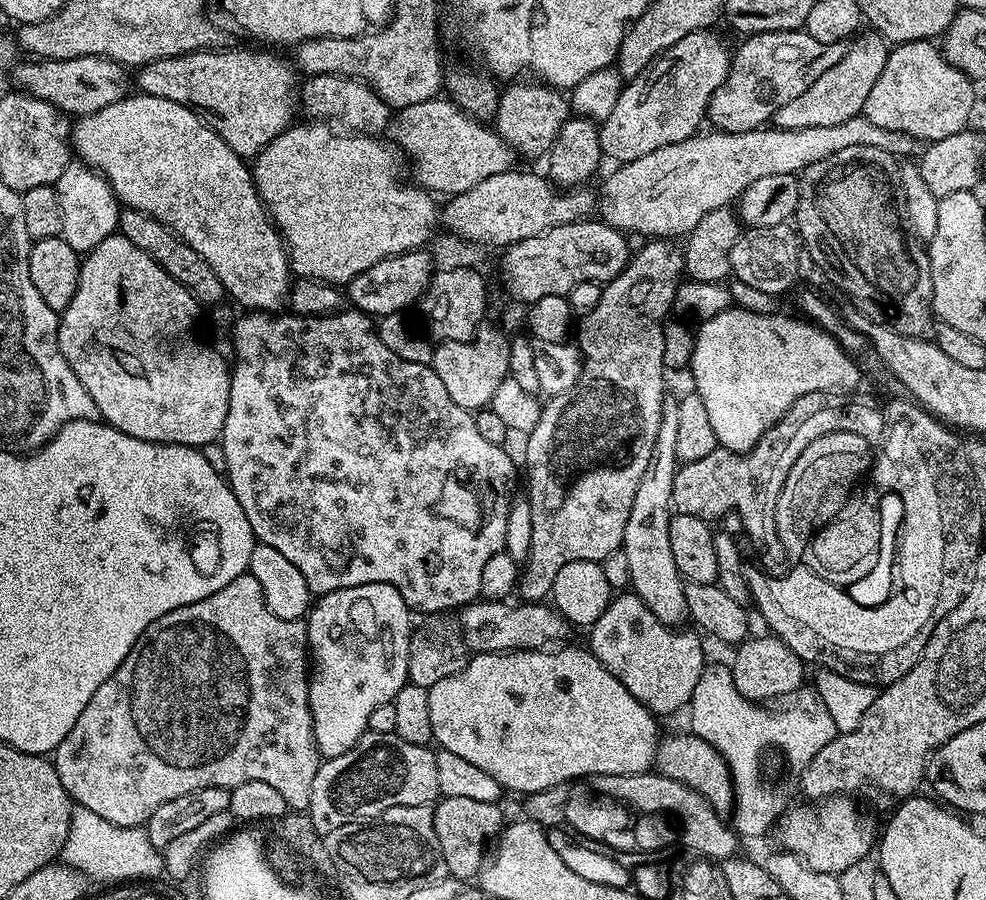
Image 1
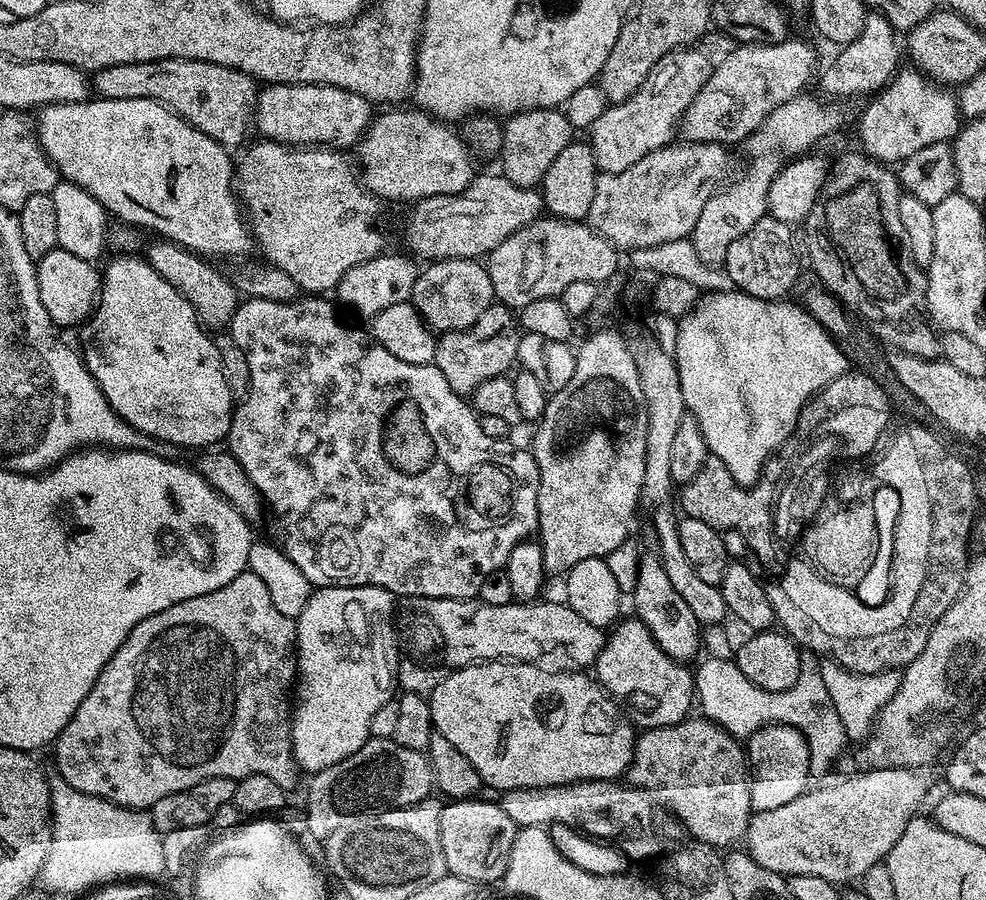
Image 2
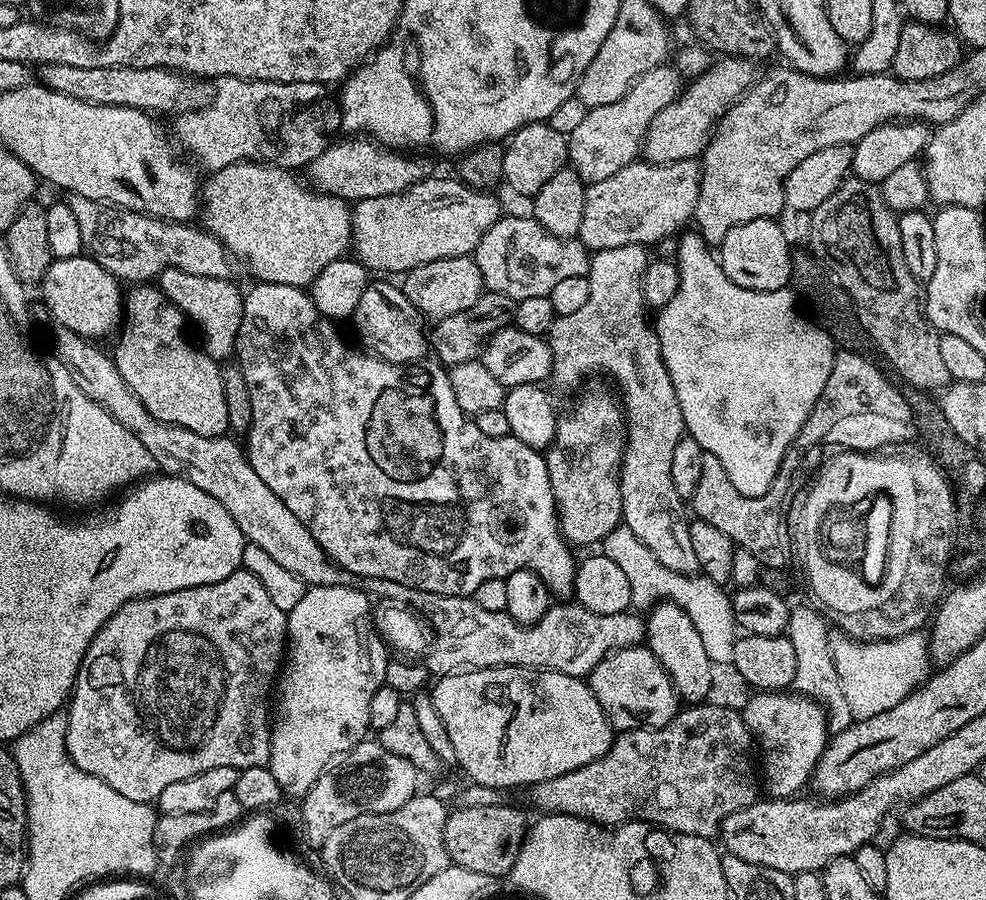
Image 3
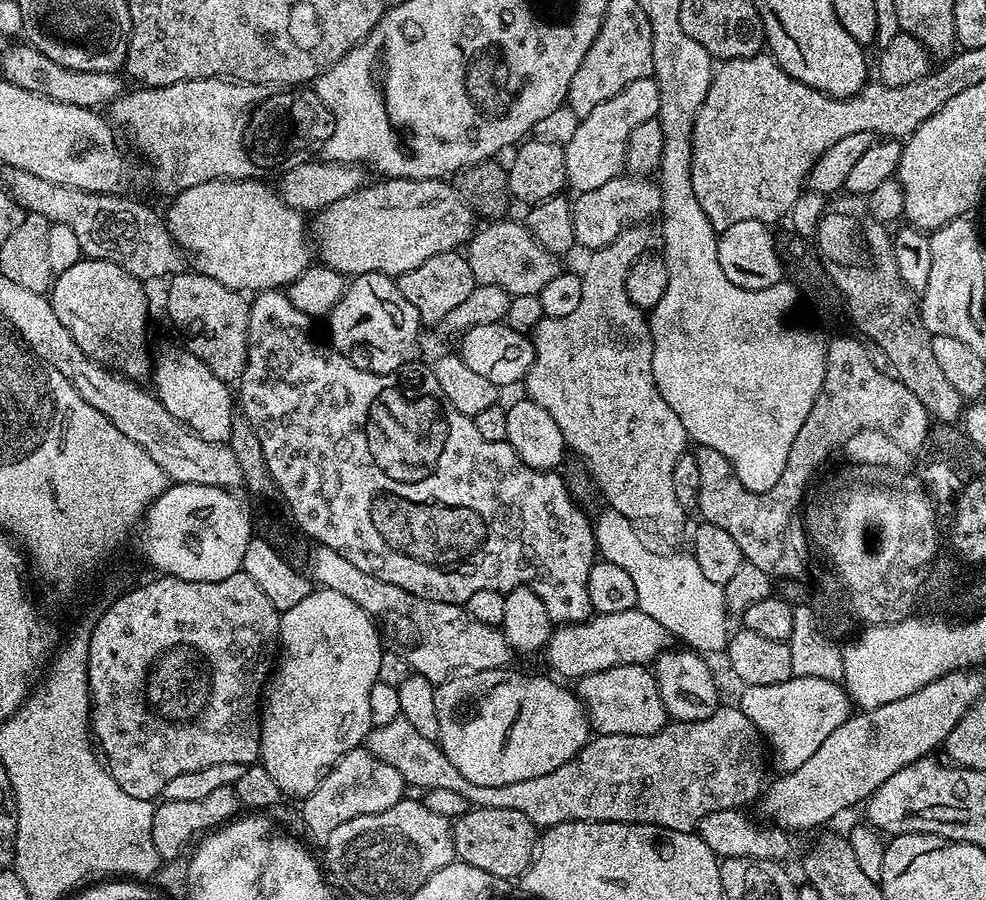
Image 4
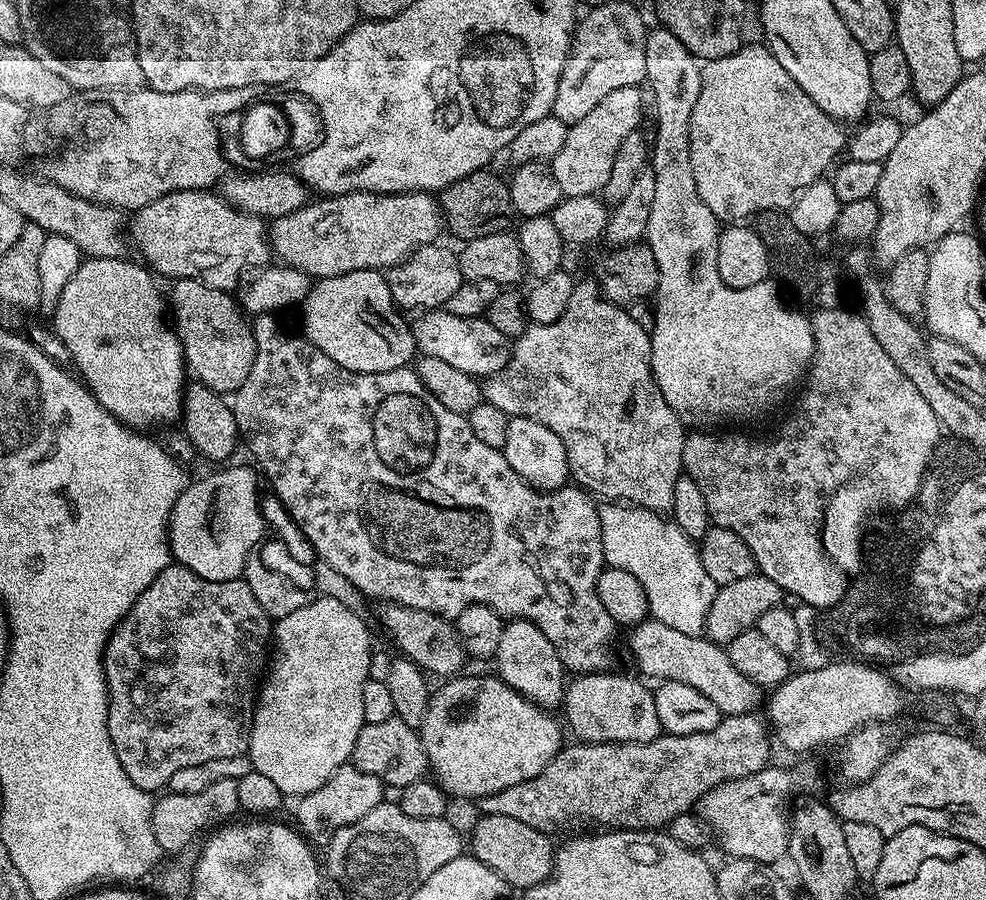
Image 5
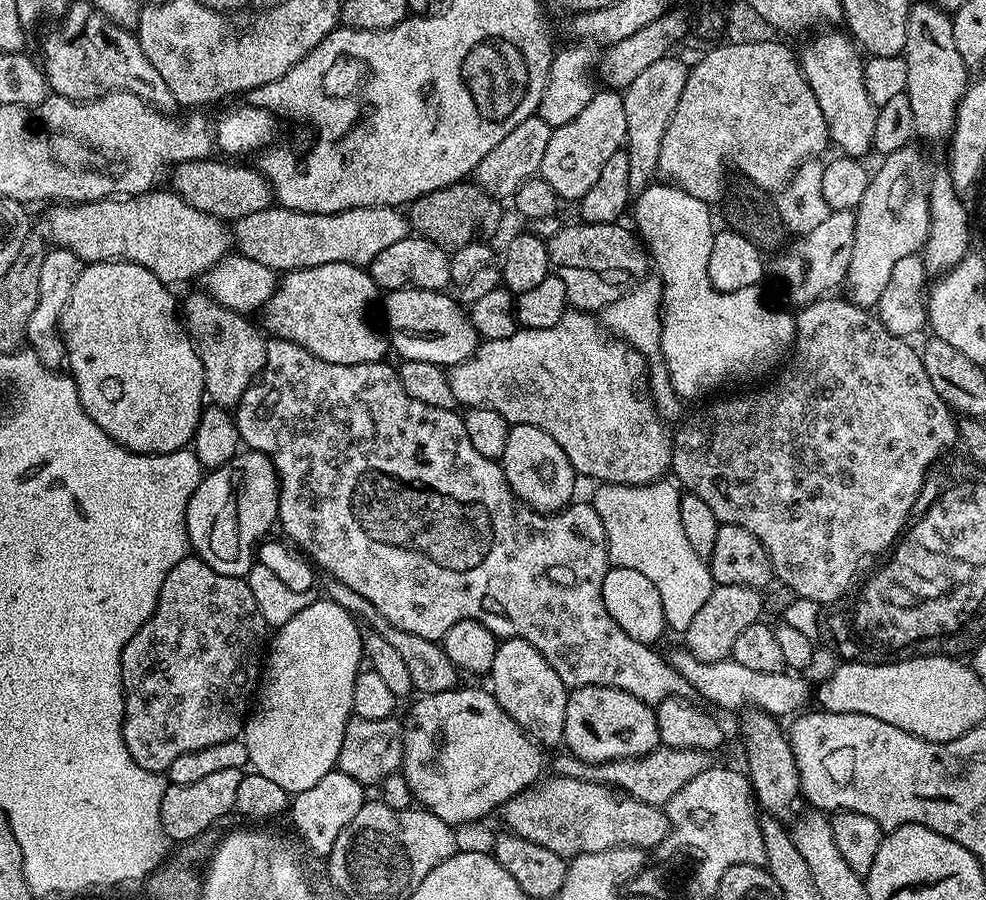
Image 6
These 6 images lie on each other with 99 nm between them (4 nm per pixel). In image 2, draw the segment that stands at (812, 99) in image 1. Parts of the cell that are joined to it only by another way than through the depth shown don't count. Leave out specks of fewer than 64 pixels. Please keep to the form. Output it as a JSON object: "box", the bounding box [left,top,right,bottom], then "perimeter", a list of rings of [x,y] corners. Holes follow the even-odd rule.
{"box":[820,11,902,100],"perimeter":[[[869,11],[866,22],[862,26],[862,34],[854,38],[854,42],[843,45],[840,52],[832,60],[832,65],[824,72],[820,80],[820,88],[823,95],[837,96],[840,100],[848,100],[851,96],[864,96],[875,94],[891,81],[901,67],[902,44],[898,41],[898,33],[885,16],[878,12]]]}

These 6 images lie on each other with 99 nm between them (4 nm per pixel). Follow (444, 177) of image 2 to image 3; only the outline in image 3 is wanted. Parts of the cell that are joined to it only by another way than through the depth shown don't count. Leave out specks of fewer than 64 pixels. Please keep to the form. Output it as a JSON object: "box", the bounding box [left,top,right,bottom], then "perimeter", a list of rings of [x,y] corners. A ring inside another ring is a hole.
{"box":[306,138,429,202],"perimeter":[[[368,138],[344,139],[348,140],[340,140],[337,144],[336,141],[329,143],[328,148],[322,150],[322,154],[318,154],[318,158],[314,158],[314,162],[308,164],[306,180],[317,192],[325,192],[327,196],[338,196],[349,202],[365,200],[366,198],[382,198],[386,194],[406,190],[429,175],[428,168],[422,161],[411,160],[408,157],[411,155],[405,154],[403,151],[383,147]]]}

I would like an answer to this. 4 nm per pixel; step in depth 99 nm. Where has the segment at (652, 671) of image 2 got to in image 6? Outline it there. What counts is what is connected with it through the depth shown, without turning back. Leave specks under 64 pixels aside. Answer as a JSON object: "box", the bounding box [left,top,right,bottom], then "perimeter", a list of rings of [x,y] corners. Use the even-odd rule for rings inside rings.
{"box":[563,686,660,764],"perimeter":[[[586,686],[569,691],[563,747],[579,760],[604,764],[607,760],[632,760],[653,752],[660,744],[656,710],[653,705],[606,686]]]}

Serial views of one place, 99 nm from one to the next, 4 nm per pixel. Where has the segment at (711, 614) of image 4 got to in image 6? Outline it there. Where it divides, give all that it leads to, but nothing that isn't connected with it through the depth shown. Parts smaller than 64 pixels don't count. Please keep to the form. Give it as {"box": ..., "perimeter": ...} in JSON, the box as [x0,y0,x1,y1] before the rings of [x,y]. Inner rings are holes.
{"box":[590,483,714,634],"perimeter":[[[664,483],[600,484],[590,503],[602,518],[602,530],[606,530],[609,565],[638,570],[638,574],[650,578],[658,598],[662,598],[665,625],[683,634],[706,598],[710,598],[714,581],[711,567],[694,554],[682,531],[681,489],[675,483]]]}

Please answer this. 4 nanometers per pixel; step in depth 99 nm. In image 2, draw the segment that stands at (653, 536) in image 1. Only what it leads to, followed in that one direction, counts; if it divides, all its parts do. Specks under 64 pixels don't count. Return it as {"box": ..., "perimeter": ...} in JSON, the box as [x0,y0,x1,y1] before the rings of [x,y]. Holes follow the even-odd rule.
{"box":[630,551,702,662],"perimeter":[[[645,551],[641,555],[636,589],[630,593],[630,600],[636,603],[635,615],[646,626],[646,630],[650,630],[654,642],[662,646],[665,654],[681,662],[697,659],[696,651],[699,653],[702,648],[702,626],[698,618],[694,618],[690,606],[686,606],[685,600],[679,596],[678,590],[674,590],[674,585],[666,576],[664,563],[655,551]]]}

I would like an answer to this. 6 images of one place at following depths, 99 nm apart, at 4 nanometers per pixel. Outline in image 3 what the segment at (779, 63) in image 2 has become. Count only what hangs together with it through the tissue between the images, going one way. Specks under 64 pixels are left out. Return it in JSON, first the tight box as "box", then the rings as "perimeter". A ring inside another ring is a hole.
{"box":[642,56,758,164],"perimeter":[[[726,56],[716,61],[709,67],[708,71],[703,75],[695,77],[691,81],[692,86],[688,87],[677,96],[674,102],[670,102],[670,106],[666,106],[666,110],[660,110],[654,116],[654,122],[650,122],[650,126],[644,135],[644,146],[642,156],[649,164],[673,164],[679,160],[695,160],[704,151],[704,147],[712,138],[712,133],[723,117],[724,113],[752,87],[757,79],[758,72],[755,72],[753,61],[741,60],[738,56]]]}

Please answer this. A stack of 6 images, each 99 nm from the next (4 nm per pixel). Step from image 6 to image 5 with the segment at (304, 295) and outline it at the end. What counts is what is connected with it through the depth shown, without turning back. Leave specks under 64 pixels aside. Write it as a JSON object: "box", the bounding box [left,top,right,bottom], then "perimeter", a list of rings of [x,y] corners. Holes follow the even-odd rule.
{"box":[299,268,417,374],"perimeter":[[[375,268],[354,270],[350,274],[338,274],[330,278],[319,278],[309,287],[308,296],[299,309],[300,320],[304,323],[302,334],[326,358],[334,358],[338,366],[355,372],[378,374],[409,367],[417,355],[416,339],[412,336],[412,324],[404,321],[401,309],[396,307],[390,294],[388,277]]]}

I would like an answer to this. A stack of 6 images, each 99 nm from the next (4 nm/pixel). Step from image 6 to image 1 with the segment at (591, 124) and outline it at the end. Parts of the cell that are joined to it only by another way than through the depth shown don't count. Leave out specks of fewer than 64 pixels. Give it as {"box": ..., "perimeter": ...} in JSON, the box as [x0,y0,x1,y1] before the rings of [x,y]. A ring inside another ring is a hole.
{"box":[599,30,732,165],"perimeter":[[[705,30],[686,34],[682,42],[674,42],[674,46],[663,52],[642,76],[635,76],[621,87],[610,118],[599,125],[600,150],[607,159],[609,156],[616,160],[612,162],[617,165],[629,164],[634,162],[634,158],[642,158],[642,154],[650,154],[667,144],[682,142],[701,131],[700,123],[705,123],[710,98],[718,90],[718,86],[726,82],[726,74],[732,65],[730,48],[728,52],[723,38],[714,33],[715,31]]]}

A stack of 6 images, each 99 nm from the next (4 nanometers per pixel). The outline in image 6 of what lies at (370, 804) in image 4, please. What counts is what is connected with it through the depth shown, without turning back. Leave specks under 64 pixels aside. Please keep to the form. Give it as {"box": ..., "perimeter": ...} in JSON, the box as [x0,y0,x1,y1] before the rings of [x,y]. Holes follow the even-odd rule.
{"box":[290,770,366,858],"perimeter":[[[334,770],[315,786],[310,786],[310,790],[302,790],[291,797],[290,817],[292,816],[292,824],[296,827],[295,835],[304,842],[313,856],[326,858],[332,853],[338,834],[342,834],[342,830],[350,826],[350,818],[362,810],[366,802],[364,792],[365,785],[350,778],[350,774]]]}

